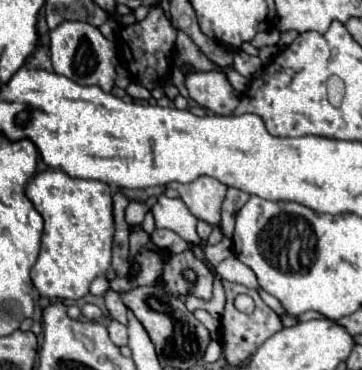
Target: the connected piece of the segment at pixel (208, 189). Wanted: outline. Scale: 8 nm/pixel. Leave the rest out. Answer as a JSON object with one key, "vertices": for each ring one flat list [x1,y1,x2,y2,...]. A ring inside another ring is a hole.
{"vertices":[[203,175,187,185,171,183,169,187,179,191,181,199,197,219,203,219,211,225,217,225,221,221,221,203,227,191,227,187,221,181]]}

